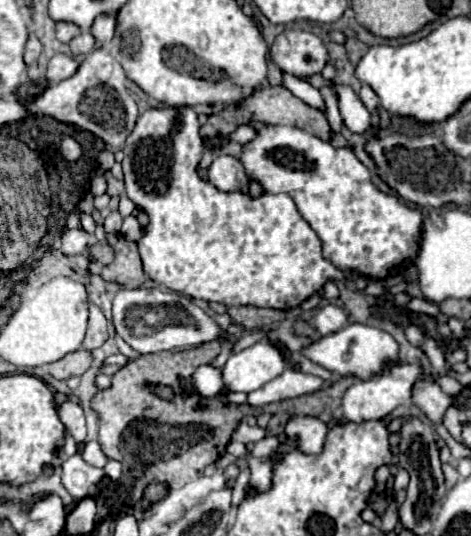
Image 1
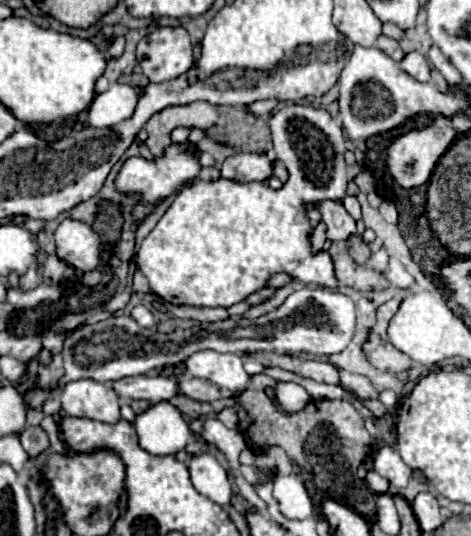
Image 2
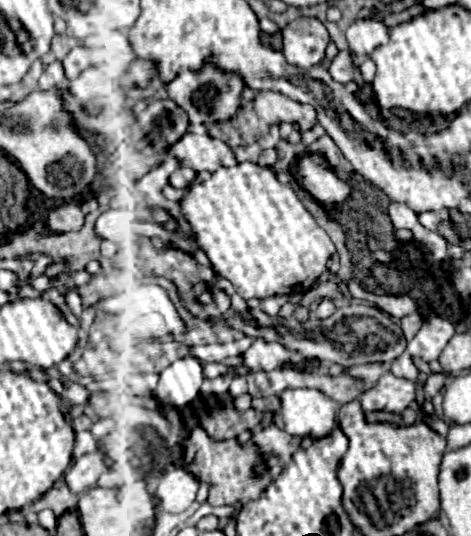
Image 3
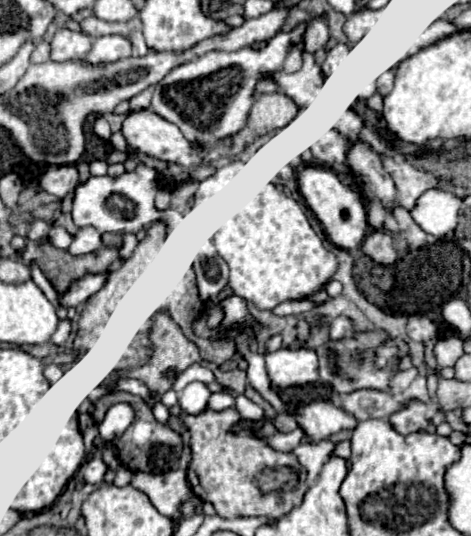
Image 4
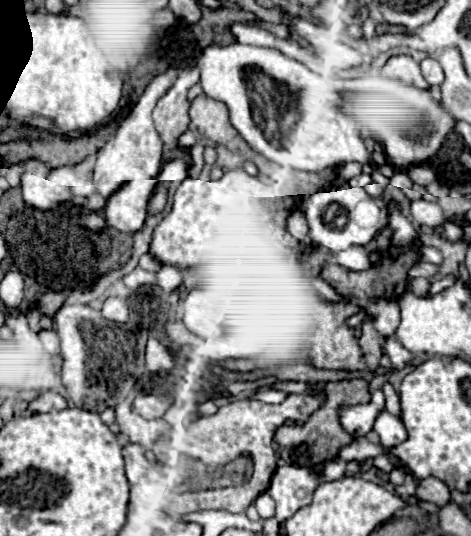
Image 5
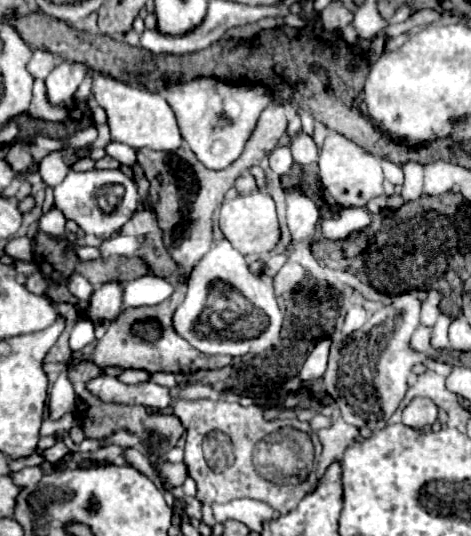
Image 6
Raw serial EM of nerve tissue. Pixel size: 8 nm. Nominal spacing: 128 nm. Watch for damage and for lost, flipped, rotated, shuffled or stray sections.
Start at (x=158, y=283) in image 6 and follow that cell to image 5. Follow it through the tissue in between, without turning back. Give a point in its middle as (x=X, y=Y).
(x=321, y=286)

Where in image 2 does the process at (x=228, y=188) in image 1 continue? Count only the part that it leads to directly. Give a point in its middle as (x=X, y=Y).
(x=251, y=168)

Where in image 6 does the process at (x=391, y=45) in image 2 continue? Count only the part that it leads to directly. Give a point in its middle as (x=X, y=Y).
(x=68, y=76)

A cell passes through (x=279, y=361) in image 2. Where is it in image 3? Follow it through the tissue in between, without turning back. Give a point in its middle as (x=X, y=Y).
(x=153, y=358)

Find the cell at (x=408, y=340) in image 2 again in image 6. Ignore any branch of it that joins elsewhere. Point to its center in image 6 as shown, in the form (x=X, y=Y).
(x=6, y=309)

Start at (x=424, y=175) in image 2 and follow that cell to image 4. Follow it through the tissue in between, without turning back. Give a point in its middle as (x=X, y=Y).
(x=44, y=112)

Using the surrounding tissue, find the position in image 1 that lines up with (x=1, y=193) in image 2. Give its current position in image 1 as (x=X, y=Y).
(x=469, y=193)

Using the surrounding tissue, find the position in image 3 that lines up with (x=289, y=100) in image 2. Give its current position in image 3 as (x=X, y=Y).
(x=180, y=91)

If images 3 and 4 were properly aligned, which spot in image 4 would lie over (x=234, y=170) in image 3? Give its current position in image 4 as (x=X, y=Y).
(x=225, y=171)

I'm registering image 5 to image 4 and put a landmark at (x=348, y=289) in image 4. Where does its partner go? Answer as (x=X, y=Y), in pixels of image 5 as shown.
(x=122, y=271)

